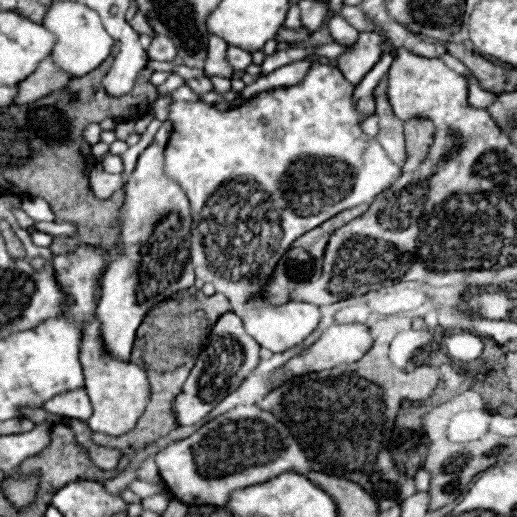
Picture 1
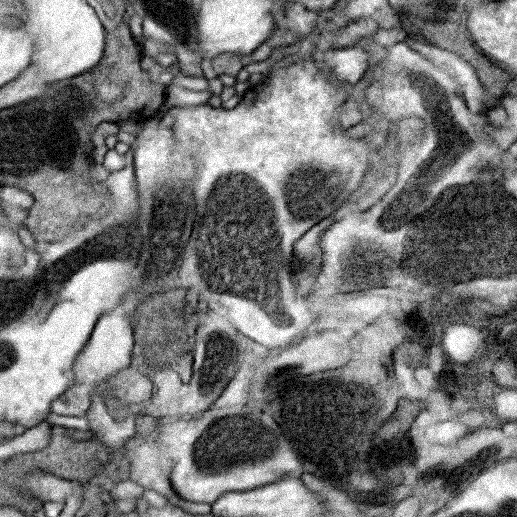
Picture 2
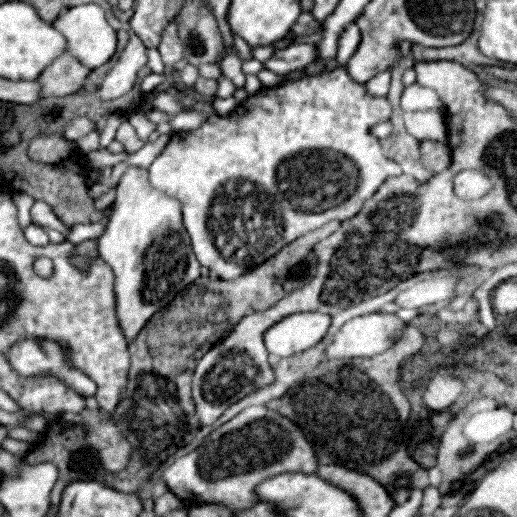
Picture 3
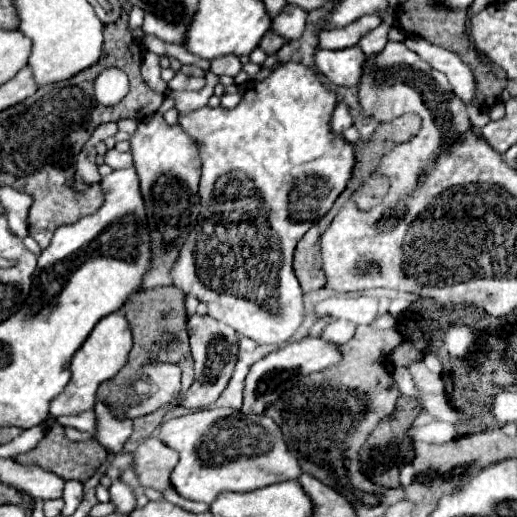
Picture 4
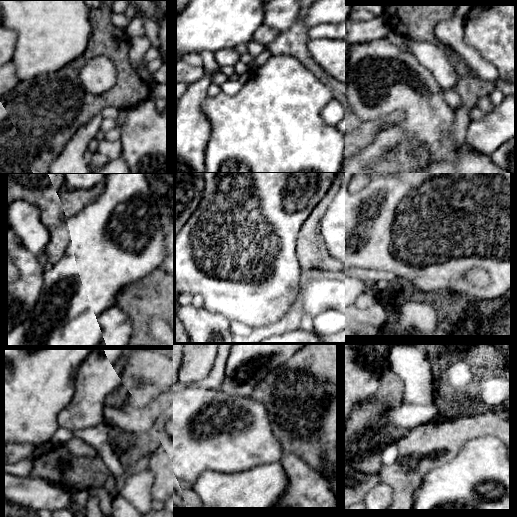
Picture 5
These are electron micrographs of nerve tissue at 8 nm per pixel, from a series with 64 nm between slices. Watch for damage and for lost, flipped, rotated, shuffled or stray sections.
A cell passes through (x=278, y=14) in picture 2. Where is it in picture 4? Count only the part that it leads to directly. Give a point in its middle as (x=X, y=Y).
(x=274, y=2)

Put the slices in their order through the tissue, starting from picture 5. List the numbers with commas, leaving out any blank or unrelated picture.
5, 4, 2, 1, 3

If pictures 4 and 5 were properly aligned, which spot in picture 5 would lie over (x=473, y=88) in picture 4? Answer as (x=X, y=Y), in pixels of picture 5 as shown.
(x=465, y=84)

